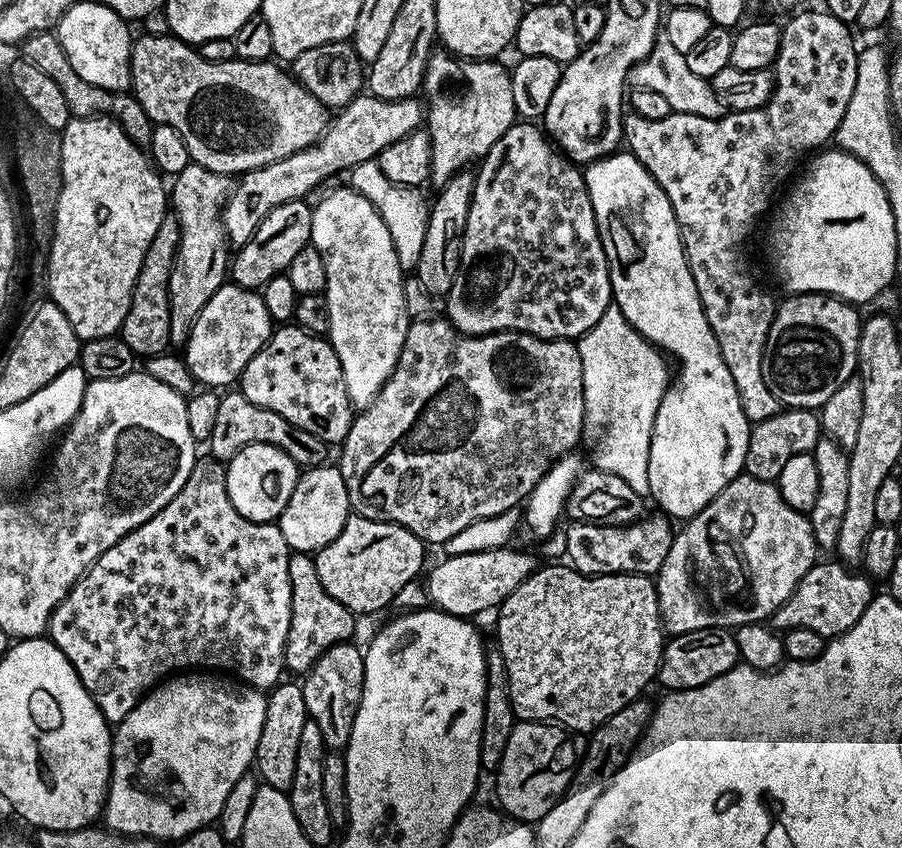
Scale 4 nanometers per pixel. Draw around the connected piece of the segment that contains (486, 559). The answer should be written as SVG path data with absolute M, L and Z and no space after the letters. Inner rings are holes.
M516 546L499 548L498 550L482 550L478 554L444 556L441 561L441 564L433 566L432 573L426 577L428 599L439 611L461 618L476 618L479 612L490 611L489 613L491 613L493 610L499 609L500 603L538 567L538 561L530 553L519 552Z

